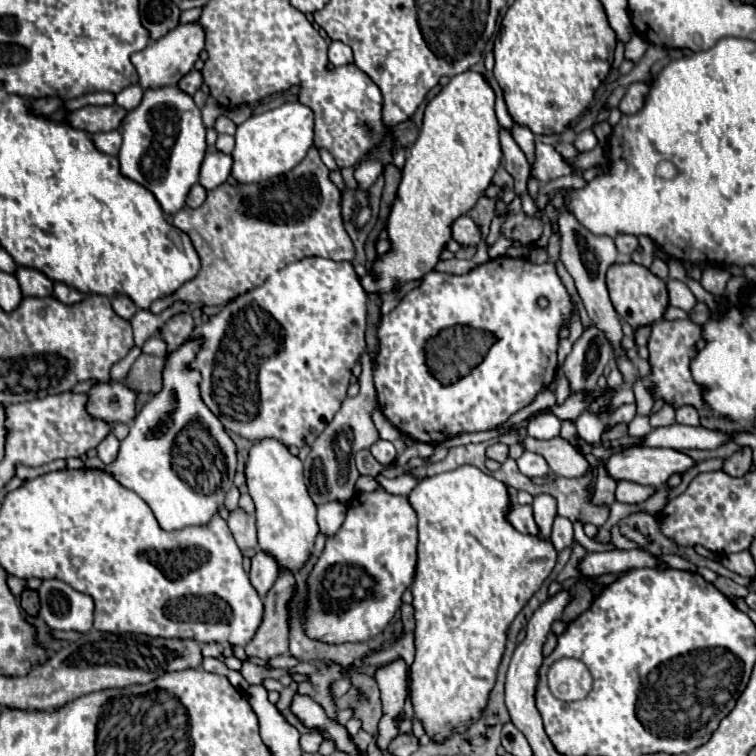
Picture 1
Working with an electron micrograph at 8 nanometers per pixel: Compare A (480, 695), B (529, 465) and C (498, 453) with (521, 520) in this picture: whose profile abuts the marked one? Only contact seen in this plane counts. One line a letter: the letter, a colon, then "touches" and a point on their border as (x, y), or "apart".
A: touches (513, 526)
B: apart
C: apart

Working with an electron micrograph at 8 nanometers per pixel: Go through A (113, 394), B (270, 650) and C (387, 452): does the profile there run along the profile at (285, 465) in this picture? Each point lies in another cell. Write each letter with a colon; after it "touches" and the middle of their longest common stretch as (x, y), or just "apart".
A: apart
B: touches (286, 571)
C: apart

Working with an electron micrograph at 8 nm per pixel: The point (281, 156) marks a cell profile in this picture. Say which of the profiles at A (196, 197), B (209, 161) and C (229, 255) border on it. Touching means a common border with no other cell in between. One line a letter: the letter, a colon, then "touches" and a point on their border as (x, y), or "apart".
A: apart
B: touches (232, 163)
C: touches (280, 174)

